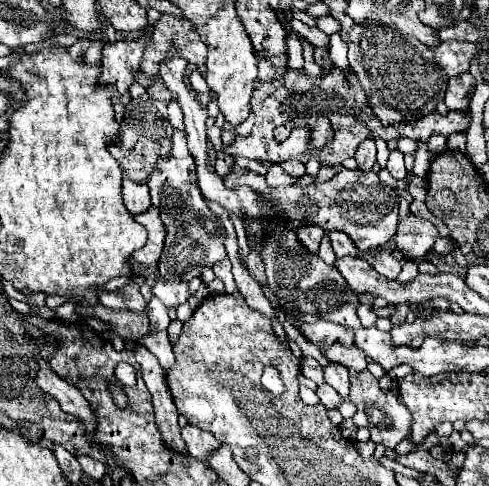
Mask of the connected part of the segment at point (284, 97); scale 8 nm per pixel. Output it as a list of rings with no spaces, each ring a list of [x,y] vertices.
[[[259,61],[259,77],[253,89],[251,97],[251,109],[255,113],[255,124],[253,131],[249,135],[237,135],[235,141],[229,145],[229,155],[231,157],[245,157],[245,159],[259,159],[259,161],[271,161],[271,163],[281,163],[288,159],[297,159],[306,163],[313,155],[313,149],[307,145],[309,133],[307,129],[293,129],[287,141],[277,143],[273,141],[273,131],[289,119],[297,117],[329,117],[331,127],[335,129],[335,139],[321,150],[323,155],[323,165],[335,167],[342,164],[347,157],[355,155],[357,145],[365,139],[397,139],[397,137],[411,137],[411,139],[429,139],[433,133],[449,135],[453,131],[463,131],[469,127],[471,113],[469,111],[449,111],[447,115],[441,115],[437,111],[417,119],[417,123],[395,123],[385,127],[377,115],[371,111],[371,103],[365,97],[363,87],[359,85],[359,79],[355,73],[343,71],[337,65],[331,69],[323,69],[321,75],[311,75],[305,69],[287,69],[281,79],[275,77],[273,65],[267,61]]]

